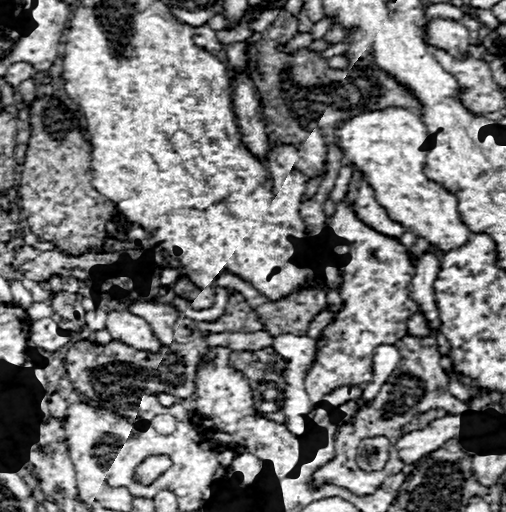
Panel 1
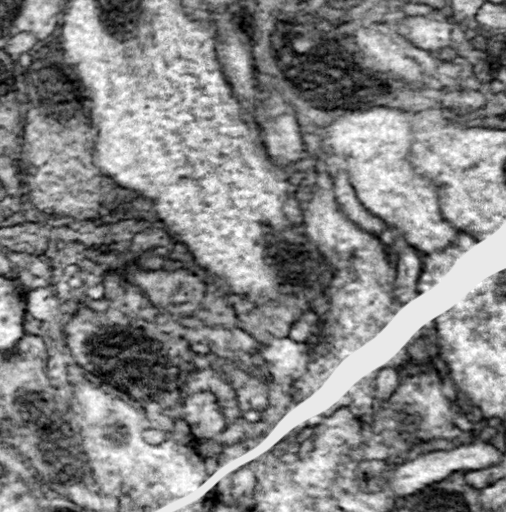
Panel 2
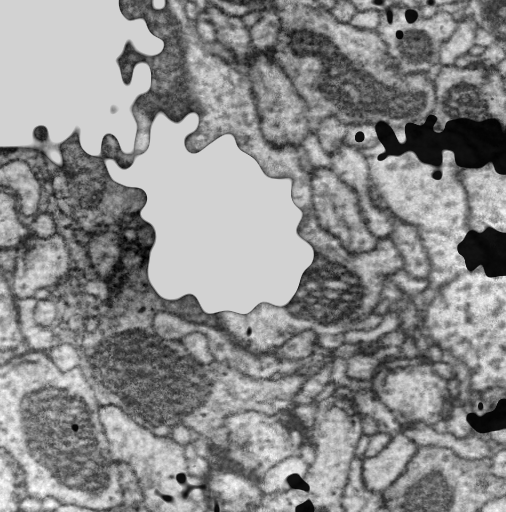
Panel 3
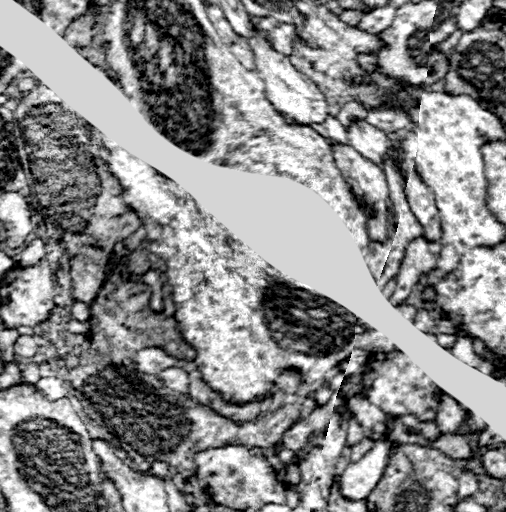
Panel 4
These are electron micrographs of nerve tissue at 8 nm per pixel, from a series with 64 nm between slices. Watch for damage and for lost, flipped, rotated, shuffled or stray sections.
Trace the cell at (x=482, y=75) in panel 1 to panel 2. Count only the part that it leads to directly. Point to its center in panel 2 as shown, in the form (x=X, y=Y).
(x=323, y=76)

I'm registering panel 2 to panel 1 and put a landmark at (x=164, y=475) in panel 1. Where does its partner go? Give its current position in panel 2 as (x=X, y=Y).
(x=154, y=486)

